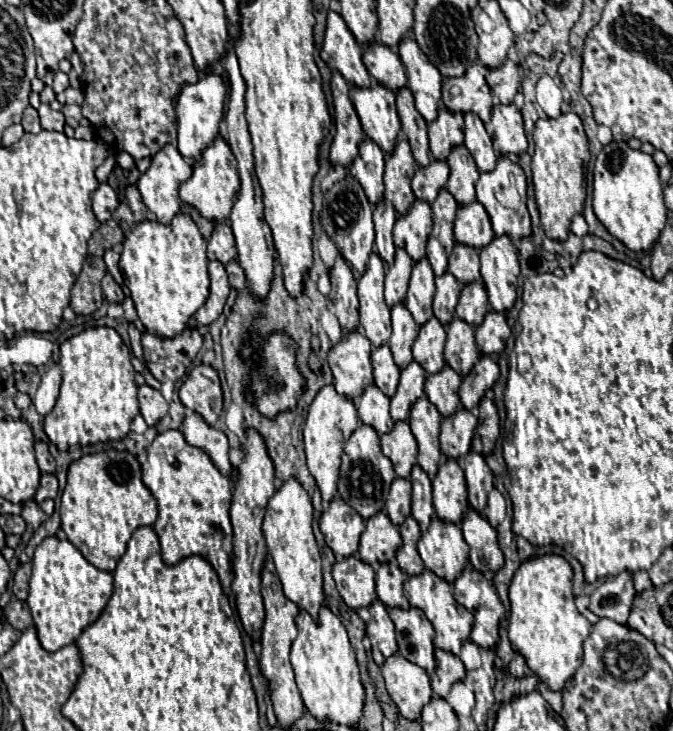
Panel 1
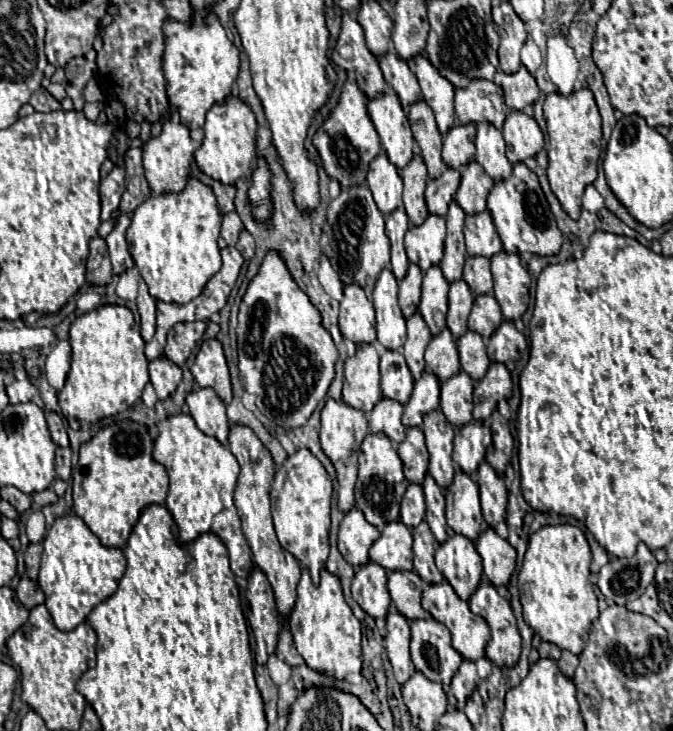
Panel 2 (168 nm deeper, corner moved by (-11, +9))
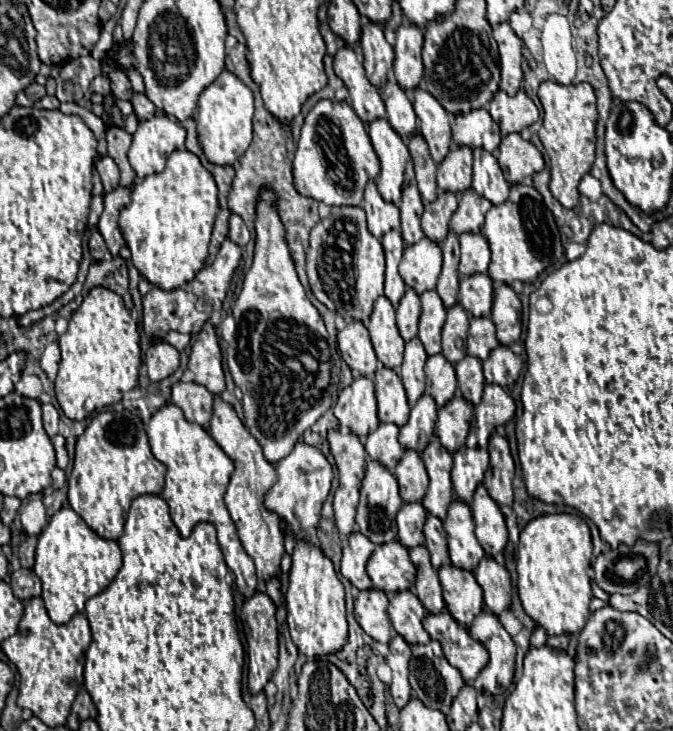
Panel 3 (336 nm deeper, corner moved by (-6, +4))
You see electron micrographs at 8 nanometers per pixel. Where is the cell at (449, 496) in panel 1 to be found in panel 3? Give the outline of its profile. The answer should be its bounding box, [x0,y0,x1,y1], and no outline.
[444,499,486,571]

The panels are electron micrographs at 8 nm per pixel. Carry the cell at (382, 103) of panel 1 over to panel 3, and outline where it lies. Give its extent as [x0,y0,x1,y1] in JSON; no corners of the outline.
[368,119,412,205]

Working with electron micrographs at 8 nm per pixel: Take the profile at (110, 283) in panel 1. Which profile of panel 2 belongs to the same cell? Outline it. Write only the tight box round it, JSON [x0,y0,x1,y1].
[105,210,133,276]

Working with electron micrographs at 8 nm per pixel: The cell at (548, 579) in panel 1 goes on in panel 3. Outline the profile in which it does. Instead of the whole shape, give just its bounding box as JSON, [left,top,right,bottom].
[516,513,592,635]

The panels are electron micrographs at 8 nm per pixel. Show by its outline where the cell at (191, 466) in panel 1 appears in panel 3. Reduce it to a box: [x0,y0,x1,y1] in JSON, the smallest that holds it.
[148,405,258,599]

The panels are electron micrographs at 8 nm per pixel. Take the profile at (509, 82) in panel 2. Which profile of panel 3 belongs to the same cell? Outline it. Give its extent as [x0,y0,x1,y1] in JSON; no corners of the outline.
[488,91,538,137]

